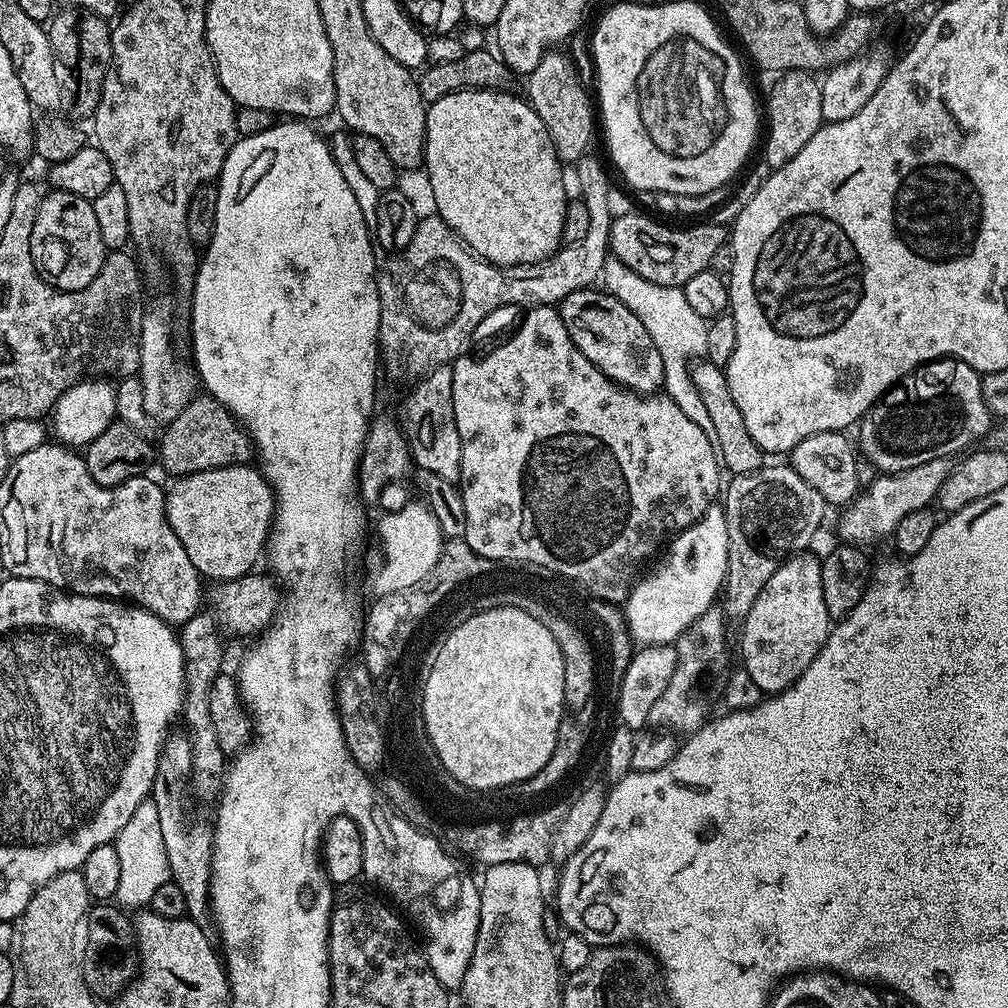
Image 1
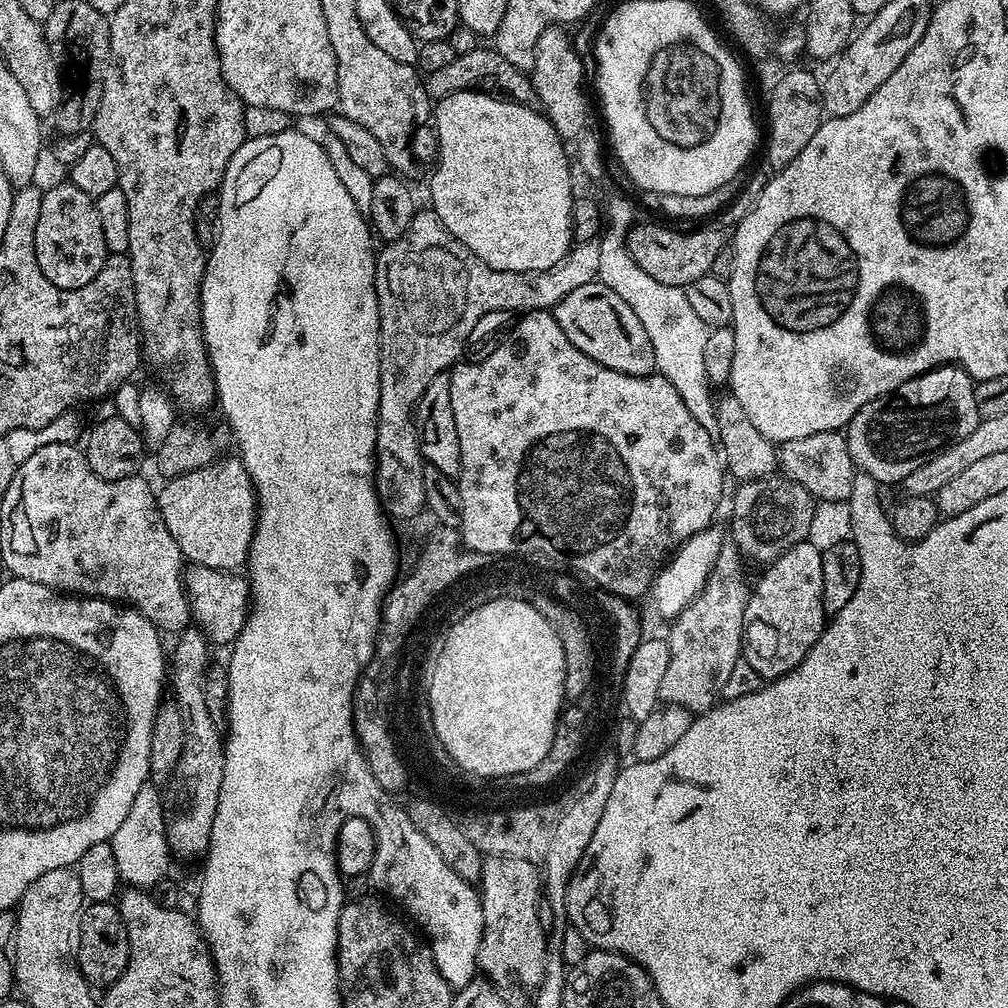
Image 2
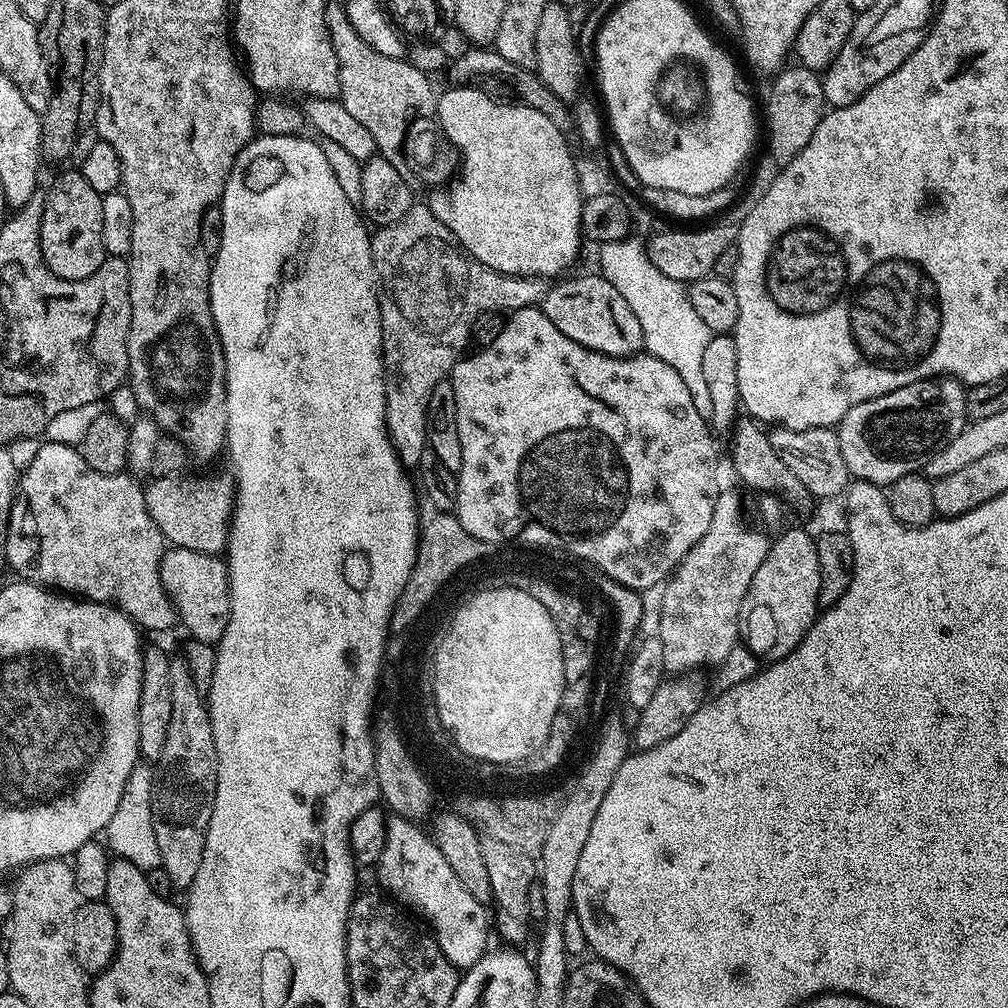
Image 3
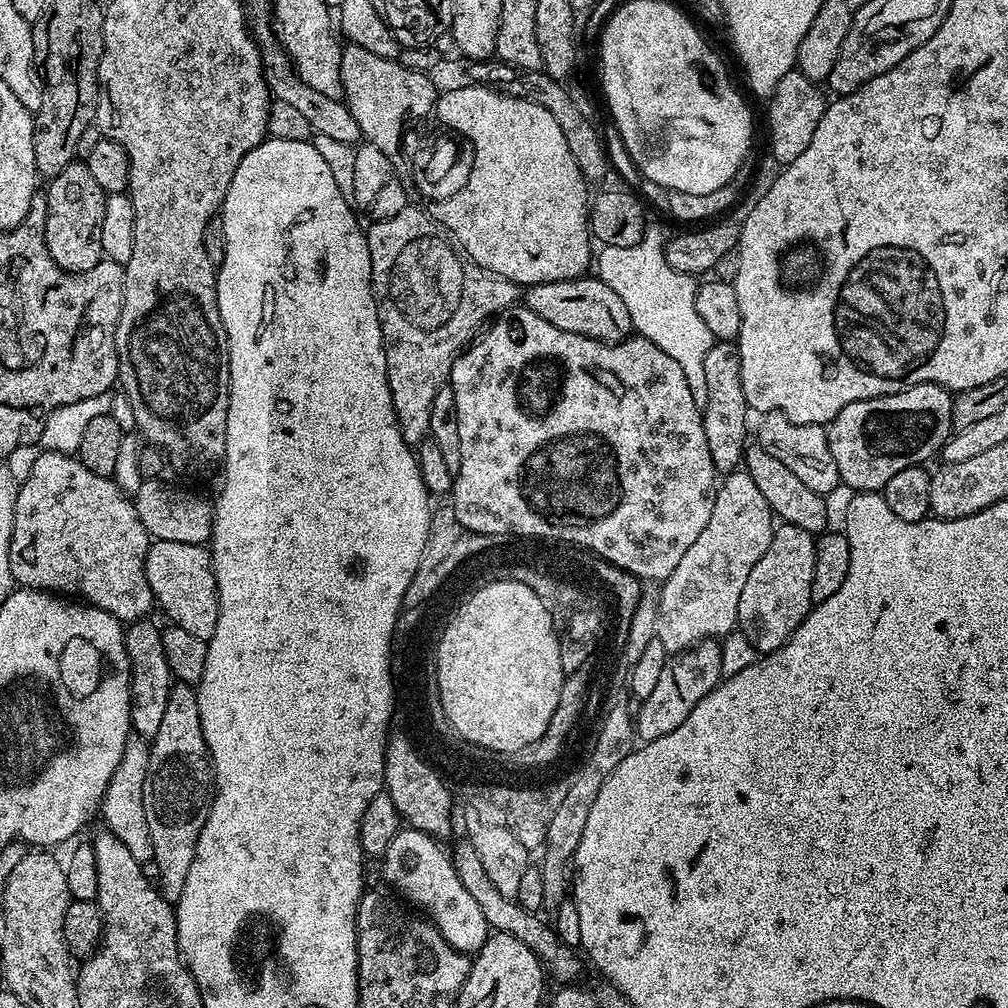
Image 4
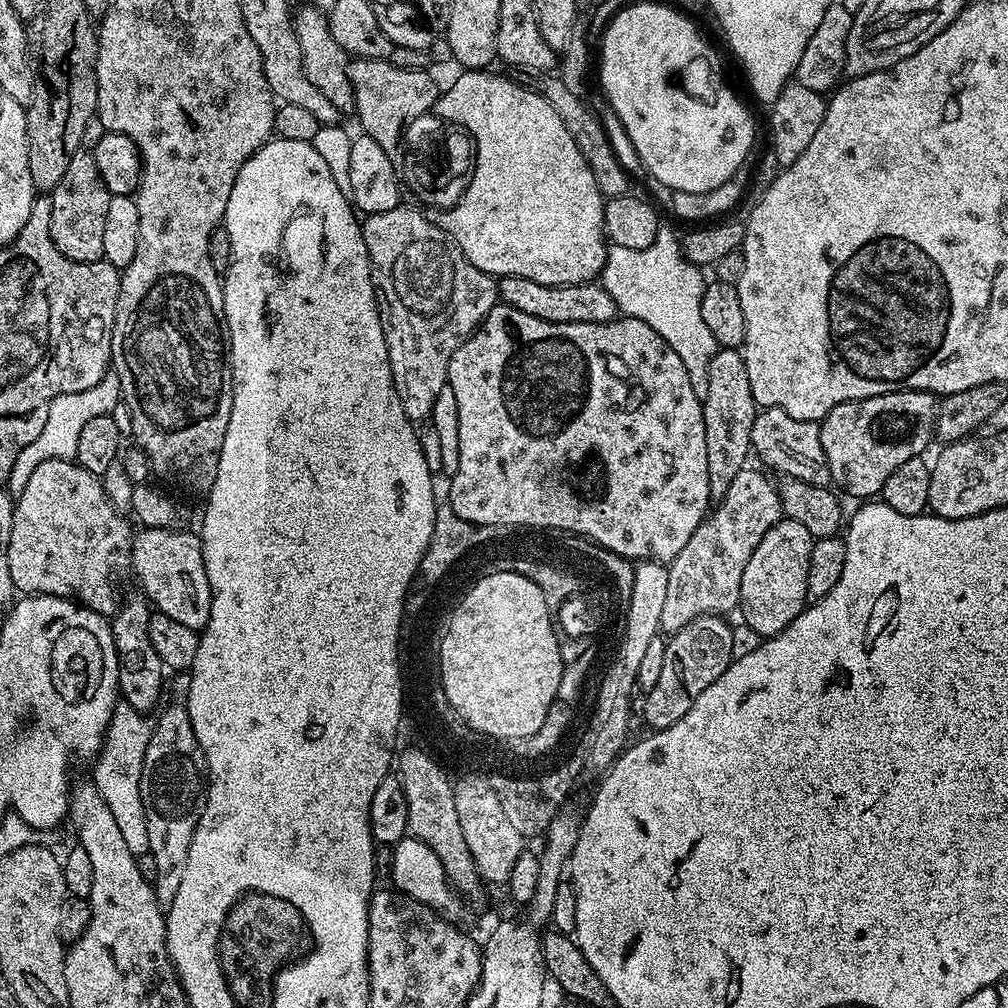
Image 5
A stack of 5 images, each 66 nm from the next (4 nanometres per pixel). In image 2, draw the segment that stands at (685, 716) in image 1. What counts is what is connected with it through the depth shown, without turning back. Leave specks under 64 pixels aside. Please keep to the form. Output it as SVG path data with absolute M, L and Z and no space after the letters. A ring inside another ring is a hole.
M728 550L720 551L716 564L708 576L708 581L704 583L704 589L671 621L672 629L666 633L670 662L666 665L666 674L662 677L662 686L658 686L660 700L665 705L682 707L691 714L707 712L717 703L730 670L734 670L734 666L742 658L744 611L748 605L750 584L744 581L744 576L740 573L740 564L742 565L742 557L739 551L732 550L732 553L728 553Z

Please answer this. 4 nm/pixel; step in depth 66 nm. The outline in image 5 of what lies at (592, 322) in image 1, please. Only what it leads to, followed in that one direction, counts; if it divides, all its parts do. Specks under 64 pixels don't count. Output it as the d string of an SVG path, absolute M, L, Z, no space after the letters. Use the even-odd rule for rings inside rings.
M502 276L498 280L498 296L522 314L534 314L546 322L598 322L605 324L617 319L618 309L614 298L599 283L543 284L521 276Z

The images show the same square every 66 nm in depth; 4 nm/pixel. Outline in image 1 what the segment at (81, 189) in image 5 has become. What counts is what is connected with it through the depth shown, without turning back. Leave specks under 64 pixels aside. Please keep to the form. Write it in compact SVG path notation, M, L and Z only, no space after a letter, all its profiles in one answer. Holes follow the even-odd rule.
M49 191L41 199L38 206L38 218L34 218L34 234L30 234L30 254L38 274L51 288L59 292L80 292L90 282L94 282L96 275L102 270L106 249L102 242L102 233L98 230L98 218L94 218L92 201L78 198L78 194L69 192Z

